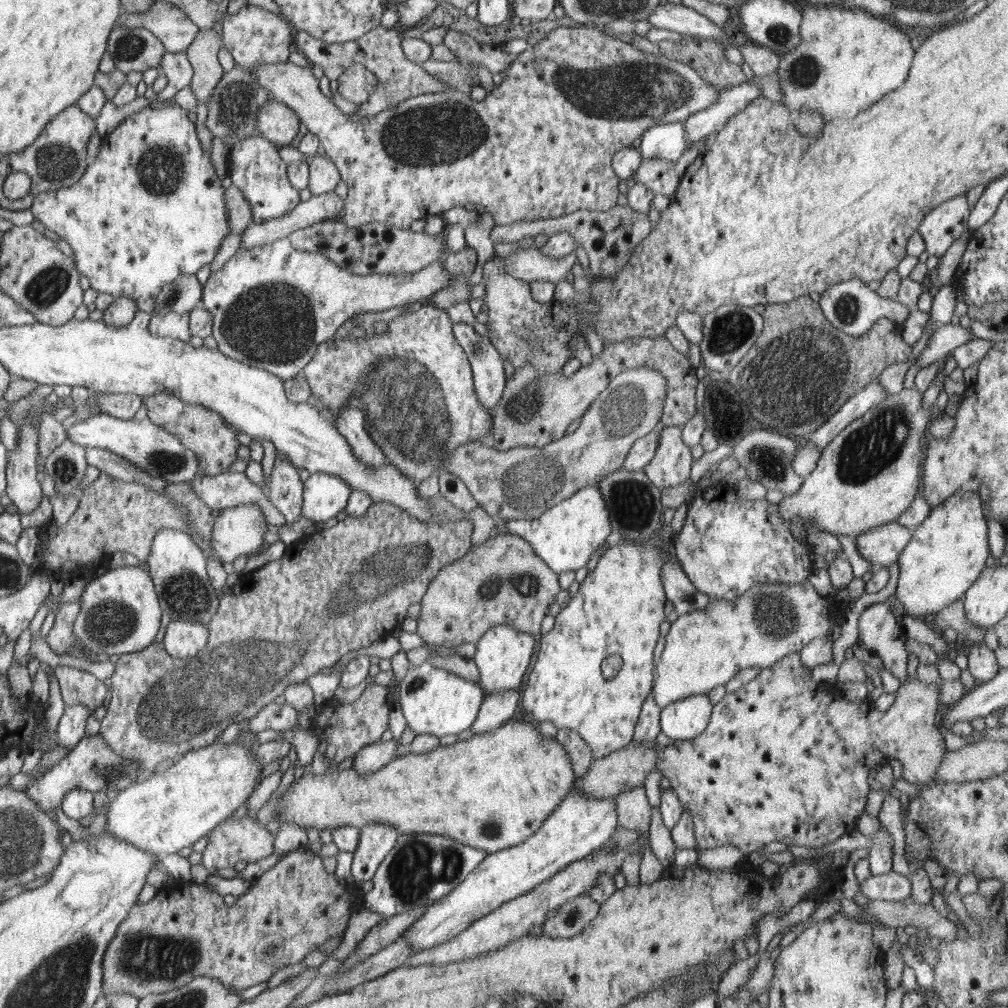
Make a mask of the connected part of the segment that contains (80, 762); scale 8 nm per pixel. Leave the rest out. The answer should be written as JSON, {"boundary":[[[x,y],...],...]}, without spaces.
{"boundary":[[[102,733],[95,735],[86,735],[74,748],[59,760],[50,771],[44,773],[30,783],[28,794],[32,794],[31,798],[35,802],[39,802],[39,806],[43,806],[43,810],[51,814],[51,818],[56,818],[56,810],[61,808],[64,797],[71,790],[76,788],[90,791],[104,791],[112,782],[120,782],[122,776],[130,774],[128,764],[122,760],[119,754],[111,749],[106,742]]]}

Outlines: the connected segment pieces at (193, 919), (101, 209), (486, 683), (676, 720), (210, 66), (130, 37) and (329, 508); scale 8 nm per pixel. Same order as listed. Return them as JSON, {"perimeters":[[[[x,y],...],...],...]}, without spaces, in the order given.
{"perimeters":[[[[304,849],[292,851],[282,856],[272,868],[269,868],[252,881],[246,894],[238,897],[237,902],[233,906],[227,906],[219,894],[208,890],[204,884],[188,883],[187,886],[180,886],[176,882],[176,888],[170,886],[170,890],[165,888],[160,890],[154,896],[154,899],[150,900],[150,903],[136,902],[135,907],[128,914],[126,922],[119,927],[120,934],[116,934],[116,938],[112,940],[112,946],[107,947],[108,954],[104,954],[103,958],[103,992],[104,994],[116,994],[118,991],[124,992],[134,995],[138,1000],[141,1000],[147,994],[162,994],[167,993],[169,990],[178,989],[179,986],[190,984],[197,977],[217,980],[217,985],[220,987],[236,988],[241,990],[242,993],[253,990],[256,984],[270,981],[276,974],[276,968],[284,968],[284,966],[289,966],[290,964],[300,963],[300,960],[308,952],[312,952],[314,948],[320,946],[320,942],[324,942],[330,936],[336,936],[336,934],[344,932],[346,920],[350,920],[350,912],[358,904],[358,892],[356,892],[356,888],[352,888],[352,885],[354,885],[354,882],[351,884],[343,883],[343,879],[340,882],[340,879],[335,878],[335,873],[328,874],[324,870],[324,866],[322,866],[320,857],[316,853]]],[[[172,99],[166,106],[160,104],[159,107],[156,107],[155,105],[154,109],[148,106],[134,112],[124,119],[110,134],[101,137],[101,140],[97,157],[89,160],[90,164],[88,164],[87,170],[80,181],[69,187],[37,194],[29,209],[32,211],[36,224],[41,225],[42,229],[47,228],[52,232],[56,232],[60,238],[70,244],[72,250],[74,250],[74,258],[76,258],[79,273],[85,276],[88,286],[94,288],[99,294],[108,293],[113,297],[129,296],[134,298],[139,305],[139,310],[152,313],[163,286],[171,284],[175,278],[183,276],[183,274],[196,275],[201,266],[204,266],[204,264],[210,265],[220,248],[222,240],[230,234],[231,217],[227,210],[224,188],[220,186],[220,178],[214,174],[214,166],[212,166],[210,158],[204,154],[204,149],[198,142],[194,124],[186,116],[186,109]]],[[[510,625],[491,626],[475,643],[473,660],[480,671],[479,684],[489,693],[518,689],[530,666],[536,640],[534,635],[516,630]]],[[[694,694],[661,710],[661,731],[676,741],[700,736],[708,726],[714,706],[707,694]]],[[[200,28],[195,41],[187,48],[193,66],[191,88],[198,102],[209,104],[212,89],[222,79],[223,69],[218,63],[218,51],[223,45],[220,34],[213,28]]],[[[115,25],[108,39],[107,52],[114,57],[120,72],[144,73],[149,68],[158,68],[164,47],[147,28]]],[[[312,473],[304,482],[302,494],[302,516],[310,518],[315,524],[336,517],[347,508],[354,493],[339,476],[328,473]]]]}

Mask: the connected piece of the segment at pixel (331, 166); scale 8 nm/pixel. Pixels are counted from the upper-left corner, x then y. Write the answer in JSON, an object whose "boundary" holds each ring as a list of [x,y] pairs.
{"boundary":[[[315,155],[309,161],[309,189],[313,195],[334,191],[341,176],[337,166],[328,156]]]}

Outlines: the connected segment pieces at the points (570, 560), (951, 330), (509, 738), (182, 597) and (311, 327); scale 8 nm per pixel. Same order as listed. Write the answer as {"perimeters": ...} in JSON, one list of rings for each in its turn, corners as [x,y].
{"perimeters":[[[[594,484],[545,510],[540,518],[508,520],[507,528],[506,533],[512,533],[528,541],[533,548],[532,554],[536,554],[536,558],[540,558],[552,572],[558,574],[576,572],[586,567],[592,554],[613,531],[608,507]]],[[[951,323],[945,324],[938,330],[933,331],[926,347],[920,352],[914,363],[920,364],[921,368],[934,364],[942,358],[948,358],[955,348],[962,346],[969,340],[968,329]]],[[[508,721],[496,729],[492,734],[480,733],[475,734],[467,740],[458,739],[450,745],[440,745],[436,750],[427,753],[412,753],[401,756],[390,761],[386,766],[380,767],[376,772],[360,775],[354,770],[354,767],[338,770],[336,766],[328,769],[325,774],[316,775],[312,771],[302,775],[298,780],[294,781],[277,800],[274,816],[278,816],[281,821],[294,822],[300,828],[316,828],[316,830],[324,830],[325,828],[332,829],[339,826],[356,826],[362,828],[373,822],[381,822],[381,824],[389,824],[393,826],[399,833],[410,834],[411,832],[420,832],[420,834],[441,834],[449,836],[462,844],[471,846],[478,850],[485,850],[487,854],[498,852],[499,850],[507,849],[511,846],[516,846],[520,842],[524,842],[528,837],[531,837],[542,823],[548,818],[548,815],[559,806],[560,802],[573,788],[573,782],[576,776],[571,767],[571,762],[564,747],[557,741],[556,738],[550,738],[542,735],[538,729],[538,724],[522,721]]],[[[170,527],[160,529],[145,564],[148,564],[148,575],[156,578],[156,586],[160,586],[160,598],[164,598],[163,611],[168,622],[212,622],[218,610],[216,590],[207,573],[207,558],[191,535]]],[[[287,237],[261,247],[238,250],[220,270],[209,276],[203,286],[201,300],[204,308],[212,313],[212,335],[219,351],[248,366],[267,370],[285,381],[299,376],[308,361],[315,356],[318,346],[330,341],[336,330],[348,319],[364,312],[382,311],[410,302],[424,302],[440,289],[449,288],[455,276],[448,275],[442,261],[436,261],[415,273],[352,274],[319,251],[306,251],[295,246],[291,238]]]]}

